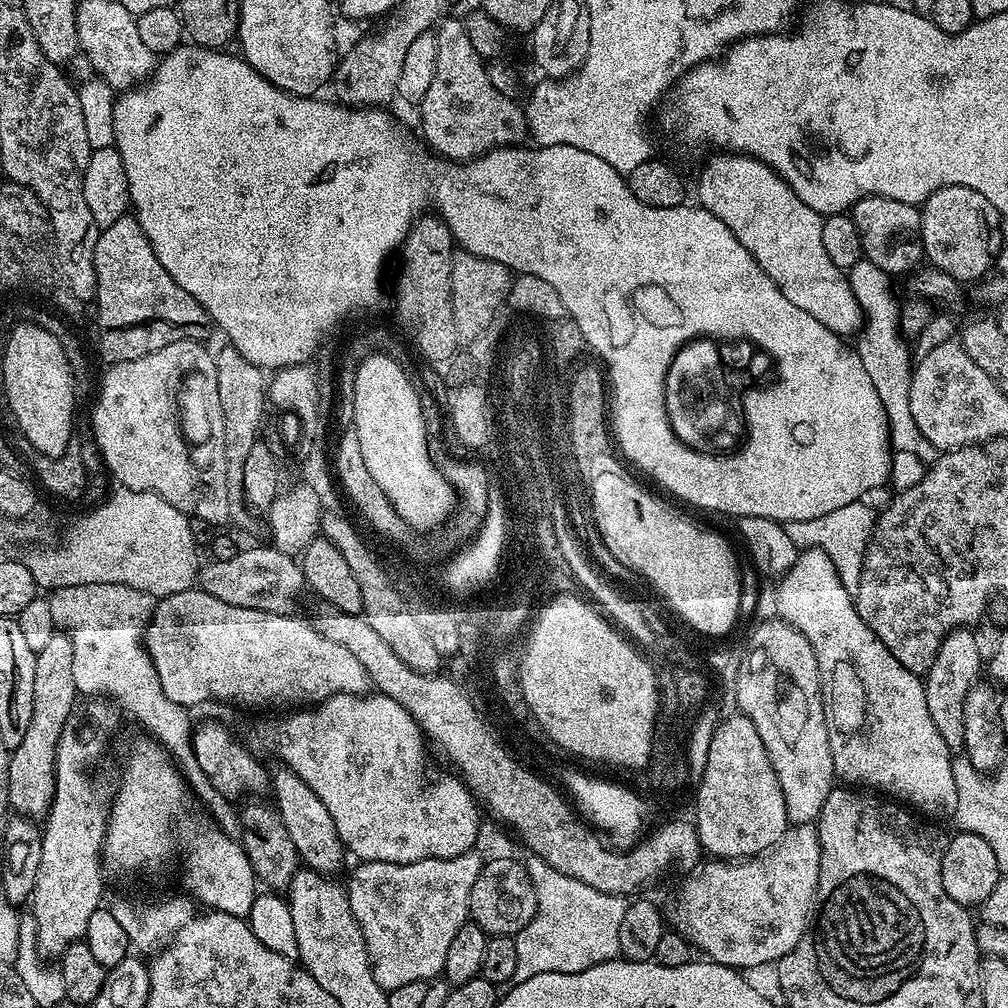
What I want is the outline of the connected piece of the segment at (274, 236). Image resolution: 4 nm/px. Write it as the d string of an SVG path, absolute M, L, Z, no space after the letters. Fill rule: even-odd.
M188 42L188 43L185 43L185 44L184 44L184 45L183 45L183 46L181 46L181 47L179 47L179 48L176 48L176 49L174 49L174 50L173 50L173 52L166 52L166 53L163 53L163 55L161 55L161 56L160 56L160 57L159 57L159 60L158 60L158 63L157 63L157 64L156 64L156 65L155 65L155 67L153 67L153 69L152 69L152 75L151 75L151 77L150 77L150 78L149 78L149 79L147 79L147 80L145 80L145 81L144 81L144 83L143 83L143 84L141 84L141 85L139 85L139 86L137 86L137 87L134 87L134 88L130 88L130 89L127 89L127 90L124 90L124 91L121 91L121 92L120 92L120 93L119 93L119 95L117 95L117 96L116 96L116 97L115 97L115 99L116 99L116 105L115 105L115 106L114 106L114 138L115 138L115 139L116 139L116 143L115 143L115 145L114 145L114 147L115 147L115 148L116 148L116 149L117 149L117 150L118 150L118 154L122 154L122 166L126 166L126 182L127 182L127 183L128 183L128 185L129 185L129 186L130 186L130 198L131 198L131 199L132 199L132 202L131 202L131 205L130 205L130 208L131 208L131 211L132 211L132 212L133 212L133 213L134 213L134 215L135 215L135 218L136 218L136 221L137 221L137 222L139 222L139 224L140 224L140 225L141 225L141 226L142 226L142 234L146 234L146 238L147 238L147 239L148 239L148 241L149 241L149 242L150 242L150 246L151 246L151 247L152 247L152 249L153 249L153 250L154 250L154 254L155 254L155 255L156 255L156 257L157 257L157 258L158 258L158 262L162 262L162 266L163 266L163 268L165 268L165 270L166 270L166 274L170 274L170 278L174 278L174 282L178 282L178 286L179 286L179 287L180 287L180 288L181 288L181 289L182 289L182 290L186 290L186 294L190 294L190 298L194 298L194 299L195 299L195 300L197 300L197 301L198 301L198 302L199 302L199 304L201 304L201 306L203 306L203 307L204 307L204 309L205 309L205 310L206 310L206 314L207 314L207 315L208 315L208 316L209 316L209 317L210 317L210 319L212 319L212 322L213 322L213 325L215 325L215 327L216 327L216 328L217 328L217 329L219 329L219 331L220 331L220 328L221 328L221 330L222 330L222 331L224 331L224 336L225 336L225 338L226 338L226 339L228 339L228 340L225 340L225 341L227 341L227 343L228 343L228 344L229 344L229 345L231 345L231 347L233 347L233 348L236 348L236 349L237 349L237 350L238 350L238 354L242 354L242 358L246 358L246 362L254 362L254 366L258 366L258 367L259 367L259 368L261 368L261 370L269 370L269 369L268 369L268 368L272 368L272 369L271 369L271 370L279 370L279 369L282 369L282 368L292 368L292 367L293 367L293 366L294 366L294 365L296 365L296 364L308 364L308 363L309 363L309 361L311 361L311 359L310 359L310 358L311 358L311 356L312 356L312 355L314 355L314 354L315 354L315 352L316 352L316 351L318 351L318 350L319 350L319 348L320 348L320 343L322 343L322 342L323 342L323 340L324 340L324 335L326 335L326 334L327 334L327 332L328 332L328 331L330 331L330 330L331 330L331 328L332 328L332 327L334 327L334 326L335 326L335 324L336 324L336 323L338 323L338 322L339 322L339 320L340 320L340 319L342 319L342 318L343 318L343 316L348 316L348 315L350 315L350 314L351 314L351 312L352 312L352 308L364 308L364 307L366 307L366 306L367 306L367 304L372 304L372 303L374 303L374 302L375 302L375 300L376 300L376 295L378 295L378 294L379 294L379 292L380 292L380 267L382 267L382 266L383 266L383 264L384 264L384 259L386 259L386 258L387 258L387 256L388 256L388 255L390 255L390 254L391 254L391 252L392 252L392 251L394 251L394 250L395 250L395 248L396 248L396 251L397 251L397 249L399 249L399 248L400 248L400 247L401 247L401 245L403 245L403 242L404 242L404 239L405 239L405 238L407 238L407 237L408 237L408 231L410 231L410 230L411 230L411 229L412 229L412 225L413 225L413 223L414 223L414 221L415 221L415 220L416 220L416 219L417 219L417 217L419 217L419 216L420 216L420 215L421 215L421 214L428 214L428 213L431 213L431 212L433 212L433 213L435 213L435 215L437 215L437 216L439 216L439 217L440 217L440 219L442 219L442 220L444 220L444 221L445 221L445 222L446 222L446 226L447 226L447 227L448 227L448 229L449 229L449 230L450 230L450 234L451 234L451 235L452 235L452 238L453 238L453 241L455 241L455 243L456 243L456 244L457 244L457 245L459 245L459 247L460 247L460 248L461 248L461 249L463 249L463 251L466 251L466 252L469 252L469 253L470 253L470 254L474 254L474 255L475 255L475 256L481 256L481 257L482 257L482 258L486 258L486 259L487 259L487 260L493 260L493 261L494 261L494 262L498 262L498 263L499 263L499 264L505 264L505 265L506 265L506 267L508 267L508 269L510 269L510 270L511 270L511 271L512 271L512 272L513 272L513 273L516 273L516 274L523 274L523 275L526 275L526 276L537 276L537 277L538 277L538 278L542 278L542 279L543 279L543 280L545 280L545 282L550 282L550 286L554 286L554 290L558 290L558 298L562 298L562 306L563 306L563 307L564 307L564 311L565 311L565 313L567 313L567 315L568 315L568 316L569 316L569 317L570 317L570 319L571 319L571 321L572 321L572 323L573 323L573 324L576 324L576 325L577 325L577 326L578 326L578 330L582 330L582 334L583 334L583 335L584 335L584 342L585 342L585 344L589 344L589 345L590 345L590 346L595 346L595 347L597 347L597 348L598 348L598 349L599 349L599 351L600 351L600 352L605 352L605 355L606 355L606 356L607 356L607 365L608 365L608 367L609 367L609 378L610 378L610 380L611 380L611 395L610 395L610 420L611 420L611 423L612 423L612 424L613 424L613 425L614 425L614 440L615 440L615 443L616 443L616 440L617 440L617 442L618 442L618 443L620 443L620 448L621 448L621 450L622 450L622 451L624 451L624 456L625 456L625 457L624 457L624 456L623 456L623 459L624 459L624 460L625 460L625 461L627 461L627 463L628 463L628 464L629 464L629 465L632 465L632 464L637 464L637 466L638 466L638 467L640 467L640 468L641 468L641 470L642 470L642 471L644 471L644 472L649 472L649 474L650 474L650 475L652 475L652 476L653 476L653 478L654 478L654 479L656 479L656 480L657 480L657 482L658 482L658 483L660 483L660 484L661 484L661 486L662 486L662 487L664 487L664 488L665 488L665 490L666 490L666 491L668 491L668 492L673 492L673 494L674 494L674 495L676 495L676 496L681 496L681 498L682 498L682 499L684 499L684 500L685 500L685 502L686 502L686 503L688 503L688 504L697 504L697 506L698 506L698 507L700 507L700 508L709 508L709 510L710 510L710 511L712 511L712 512L725 512L725 514L726 514L726 515L728 515L728 516L733 516L733 518L739 518L739 517L741 517L741 516L761 516L761 517L762 517L762 518L770 518L770 519L771 519L771 520L779 520L779 521L781 521L781 522L783 522L783 523L784 523L784 524L789 524L789 523L790 523L790 522L806 522L806 521L807 521L807 520L809 520L809 519L810 519L810 518L822 518L822 514L830 514L830 510L839 510L839 508L841 508L841 507L842 507L842 506L850 506L850 505L851 505L851 504L854 504L854 503L857 503L857 501L859 501L859 500L860 500L860 499L861 499L861 498L864 498L864 495L866 495L866 494L867 494L867 492L872 492L872 491L874 491L874 490L875 490L875 488L880 488L880 487L882 487L882 486L883 486L883 484L885 484L885 485L887 485L887 484L888 484L888 483L889 483L889 476L890 476L890 474L891 474L891 462L892 462L892 456L893 456L893 453L894 453L894 449L893 449L893 447L892 447L892 446L891 446L891 444L889 444L889 436L888 436L888 415L887 415L887 414L886 414L886 410L882 410L882 398L878 398L878 390L874 390L874 382L870 382L870 377L868 377L868 376L867 376L867 375L866 375L866 369L865 369L865 368L863 368L863 367L862 367L862 358L858 358L858 354L857 354L857 353L856 353L856 349L855 349L855 347L853 347L853 345L852 345L852 344L851 344L851 343L849 343L849 341L848 341L848 340L847 340L847 339L845 339L845 337L842 337L842 336L840 336L840 335L839 335L839 334L838 334L838 333L837 333L837 332L835 332L835 331L834 331L834 330L830 330L830 329L829 329L829 328L827 328L827 327L826 327L826 326L822 326L822 322L818 322L818 318L813 318L813 316L811 316L811 315L810 315L810 314L806 314L806 310L801 310L801 309L800 309L800 307L799 307L799 306L794 306L794 302L790 302L790 298L786 298L786 294L782 294L782 293L781 293L781 292L780 292L780 291L779 291L779 290L778 290L778 286L774 286L774 282L770 282L770 278L769 278L769 277L768 277L768 275L767 275L767 274L766 274L766 270L762 270L762 266L758 266L758 262L754 262L754 258L753 258L753 257L752 257L752 255L751 255L751 254L750 254L750 250L746 250L746 246L742 246L742 242L738 242L738 238L734 238L734 234L730 234L730 226L726 226L726 222L722 222L722 218L714 218L714 214L710 214L710 213L709 213L709 212L708 212L708 211L707 211L707 210L705 210L705 208L702 208L702 207L699 207L699 206L693 206L693 208L691 208L691 206L690 206L690 204L691 204L691 203L688 203L688 202L685 202L685 203L682 203L682 204L679 204L679 205L678 205L678 206L674 206L674 207L673 207L673 208L651 208L651 207L650 207L650 206L646 206L646 205L645 205L645 204L643 204L643 203L642 203L642 202L638 202L638 198L634 198L634 194L630 194L630 190L629 190L629 189L628 189L628 182L627 182L627 179L625 179L625 177L624 177L624 176L623 176L623 175L622 175L622 174L621 174L621 173L620 173L620 172L619 172L619 171L618 171L618 170L614 170L614 166L610 166L610 162L606 162L606 158L598 158L598 154L590 154L590 150L578 150L578 146L546 146L546 147L545 147L545 148L541 148L541 147L539 147L539 146L532 146L532 149L530 149L530 150L529 150L529 152L527 152L527 150L526 150L526 149L524 149L524 146L509 146L509 147L506 147L506 148L494 148L494 149L492 149L492 151L490 151L490 152L485 152L485 153L484 153L484 155L483 155L483 156L478 156L478 157L476 157L476 159L474 159L474 160L469 160L469 161L467 161L467 162L453 162L453 161L450 161L450 160L445 160L445 159L443 159L443 158L441 158L441 157L439 157L439 156L437 156L437 155L435 155L435 154L433 154L433 153L432 153L432 152L431 152L431 151L429 151L429 149L428 149L428 148L427 148L427 147L425 147L425 145L424 145L424 144L423 144L423 143L421 143L421 141L420 141L420 140L419 140L419 139L416 139L416 140L417 140L417 141L416 141L416 140L411 140L411 138L410 138L410 137L408 137L408 136L403 136L403 134L402 134L402 133L400 133L400 128L399 128L399 126L398 126L398 125L396 125L396 124L395 124L395 122L394 122L394 121L392 121L392 116L391 116L391 114L390 114L390 113L388 113L388 112L384 112L384 111L388 111L388 110L385 110L385 109L384 109L384 108L383 108L383 107L380 107L380 106L377 106L377 107L375 107L375 108L353 108L353 107L351 107L351 106L349 106L349 105L347 105L347 104L342 104L342 103L339 103L339 102L333 102L333 101L332 101L332 100L331 100L331 99L329 99L329 100L330 100L330 101L328 101L328 100L320 100L320 99L321 99L321 98L313 98L313 97L311 97L311 96L291 96L291 94L289 94L289 92L284 92L284 91L283 91L283 90L281 90L281 89L280 89L280 88L279 88L279 87L278 87L278 86L274 86L274 85L273 85L273 84L272 84L272 83L270 83L270 81L269 81L269 80L267 80L267 79L266 79L266 78L262 78L262 74L258 74L258 73L257 73L257 72L255 72L255 71L254 71L254 70L253 70L253 68L252 68L252 67L250 67L250 66L249 66L249 64L248 64L248 63L246 63L246 61L244 61L244 58L243 58L243 55L240 55L240 54L235 54L235 55L236 55L236 56L231 56L231 54L230 54L230 53L228 53L228 50L217 50L217 49L214 49L214 48L197 48L197 47L196 47L196 45L195 45L195 44L193 44L193 43L191 43L191 42ZM695 336L720 336L720 337L719 337L719 339L720 339L720 340L721 340L721 341L726 341L726 340L739 340L739 341L741 341L741 342L744 342L744 341L747 341L747 343L750 343L750 344L755 344L755 345L756 345L756 347L757 347L757 349L759 349L759 351L762 351L762 352L765 352L765 354L766 354L766 355L768 355L768 359L769 359L769 361L771 361L771 363L772 363L772 364L773 364L773 365L774 365L774 372L777 372L777 374L778 374L778 375L780 375L780 381L778 381L778 382L777 382L777 384L772 384L772 385L770 385L770 386L769 386L769 388L760 388L760 387L764 387L764 386L756 386L756 387L753 387L753 388L756 388L756 389L754 389L754 390L753 390L753 392L748 392L748 393L746 393L746 394L745 394L745 396L744 396L744 420L745 420L745 422L746 422L746 423L748 423L748 441L746 441L746 442L745 442L745 444L744 444L744 449L742 449L742 450L741 450L741 452L740 452L740 453L738 453L738 454L737 454L737 456L724 456L724 457L722 457L722 458L721 458L721 460L719 460L719 458L718 458L718 457L716 457L716 456L703 456L703 454L702 454L702 453L700 453L700 452L695 452L695 450L694 450L694 449L692 449L692 448L687 448L687 446L686 446L686 445L684 445L684 444L683 444L683 442L682 442L682 441L680 441L680 440L679 440L679 438L678 438L678 437L676 437L676 432L677 432L677 429L676 429L676 428L675 428L675 427L674 427L674 425L673 425L673 423L672 423L672 421L671 421L671 419L670 419L670 408L669 408L669 405L668 405L668 404L667 404L667 403L666 403L666 396L665 396L665 400L664 400L664 388L665 388L665 392L666 392L666 381L667 381L667 380L668 380L668 379L669 379L669 376L670 376L670 369L671 369L671 367L672 367L672 365L673 365L673 363L674 363L674 361L675 361L675 360L676 360L676 359L677 359L677 356L678 356L678 353L679 353L679 352L680 352L680 351L681 351L681 349L683 349L683 348L684 348L684 347L685 347L685 345L684 345L684 346L683 346L683 344L684 344L684 343L686 343L686 342L687 342L687 340L692 340L692 339L694 339L694 338L695 338Z

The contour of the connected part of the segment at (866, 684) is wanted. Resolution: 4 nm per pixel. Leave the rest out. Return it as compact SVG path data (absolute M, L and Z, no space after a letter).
M803 549L797 555L794 566L790 566L790 570L779 577L777 584L780 584L776 588L779 619L797 628L806 642L810 642L814 658L818 658L826 730L837 777L845 785L875 790L901 805L911 806L925 817L952 818L958 804L958 790L952 773L954 756L931 720L926 706L924 680L906 670L906 666L902 666L902 662L898 662L898 658L894 658L894 654L886 650L874 630L870 630L870 626L862 622L853 595L848 588L842 586L834 562L830 562L830 558L826 558L822 550Z

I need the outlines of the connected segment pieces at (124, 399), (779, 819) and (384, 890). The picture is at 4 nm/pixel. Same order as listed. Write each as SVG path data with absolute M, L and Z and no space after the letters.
M199 340L170 342L146 358L111 365L100 384L100 401L90 421L101 457L117 485L158 494L170 506L182 506L189 518L220 524L229 519L224 436L206 434L198 444L188 444L184 418L178 416L178 376L188 368L216 369L215 355L204 347Z
M733 714L719 721L698 786L694 827L701 849L717 861L760 856L776 847L790 827L778 774L774 774L766 746L762 746L762 738L758 738L750 718Z
M473 850L454 858L426 858L422 862L391 864L390 862L357 863L356 869L346 879L350 910L358 918L358 926L366 938L366 950L372 963L374 982L386 990L406 986L419 980L433 981L443 973L446 953L454 934L469 923L470 890L478 882L484 860Z

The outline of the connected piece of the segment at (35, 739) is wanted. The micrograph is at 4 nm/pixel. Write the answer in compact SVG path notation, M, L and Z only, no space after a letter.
M57 630L34 662L34 710L22 742L8 757L8 806L15 815L39 821L47 817L56 789L56 751L62 730L78 704L73 679L73 647L67 633Z

